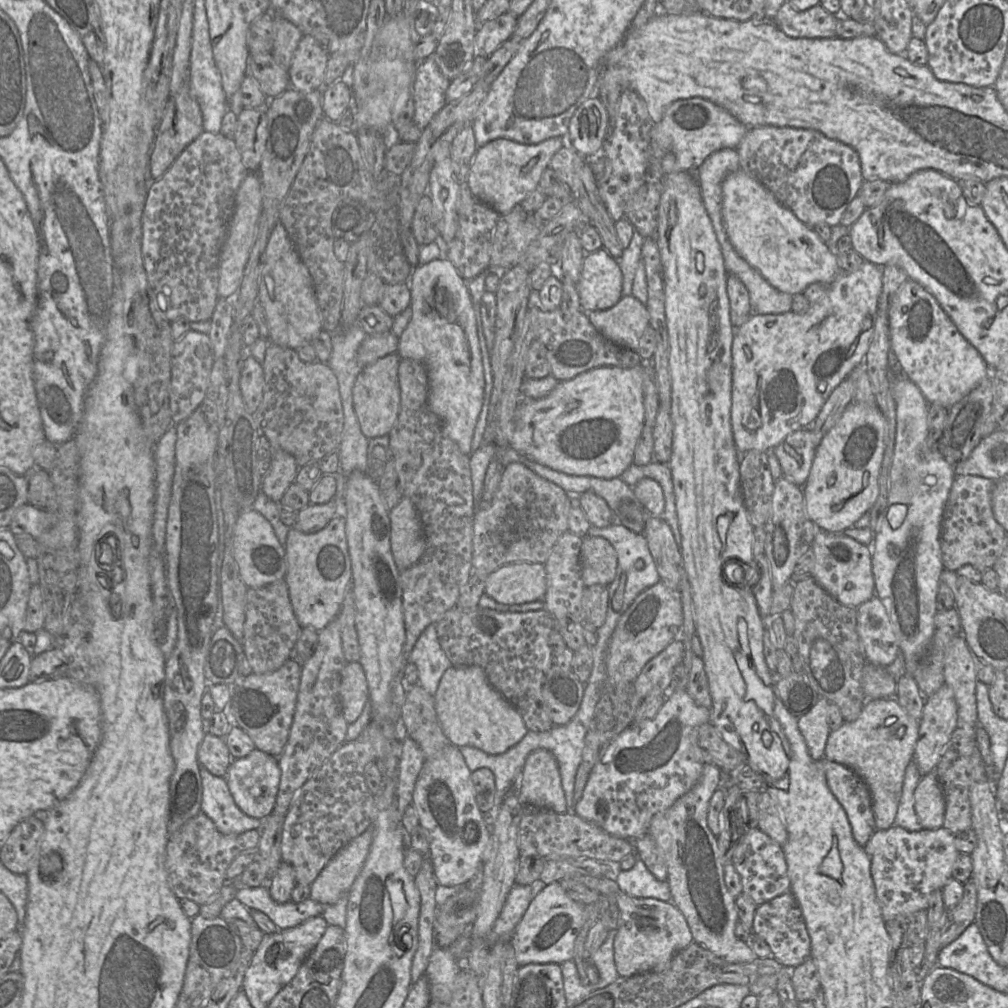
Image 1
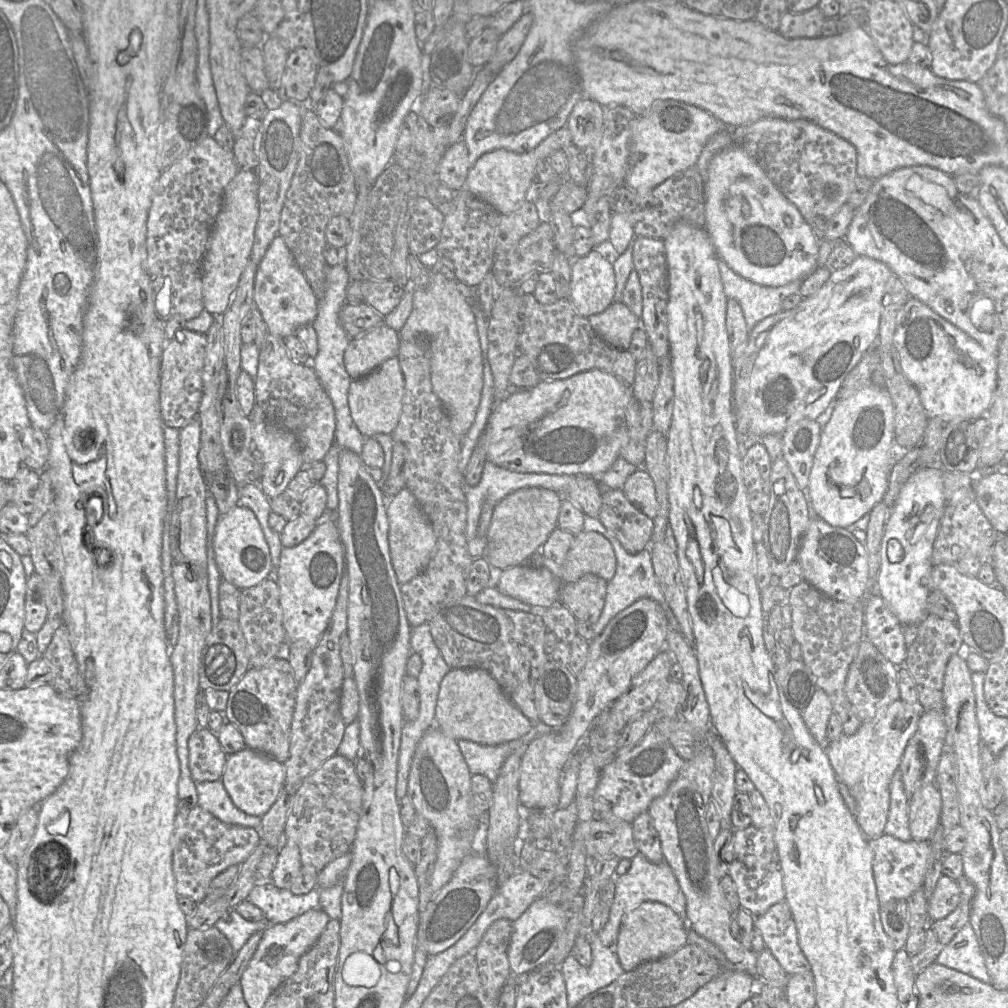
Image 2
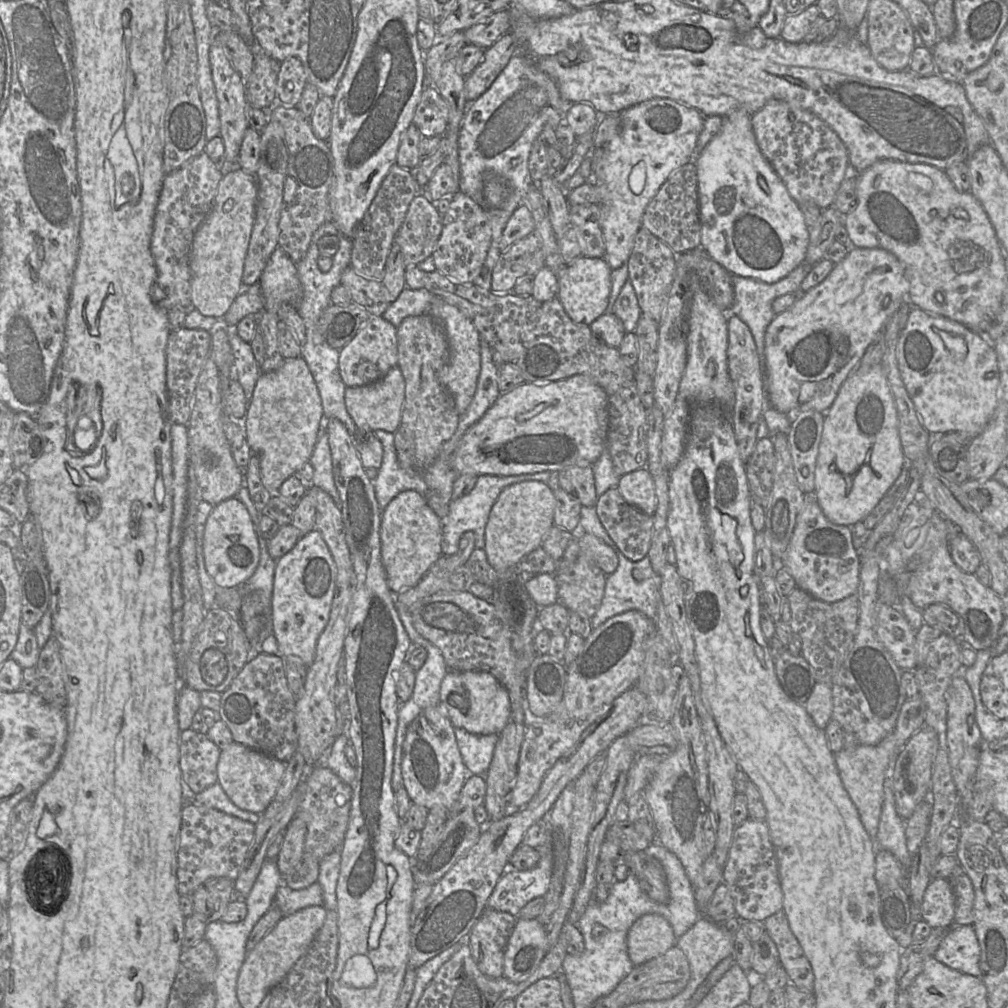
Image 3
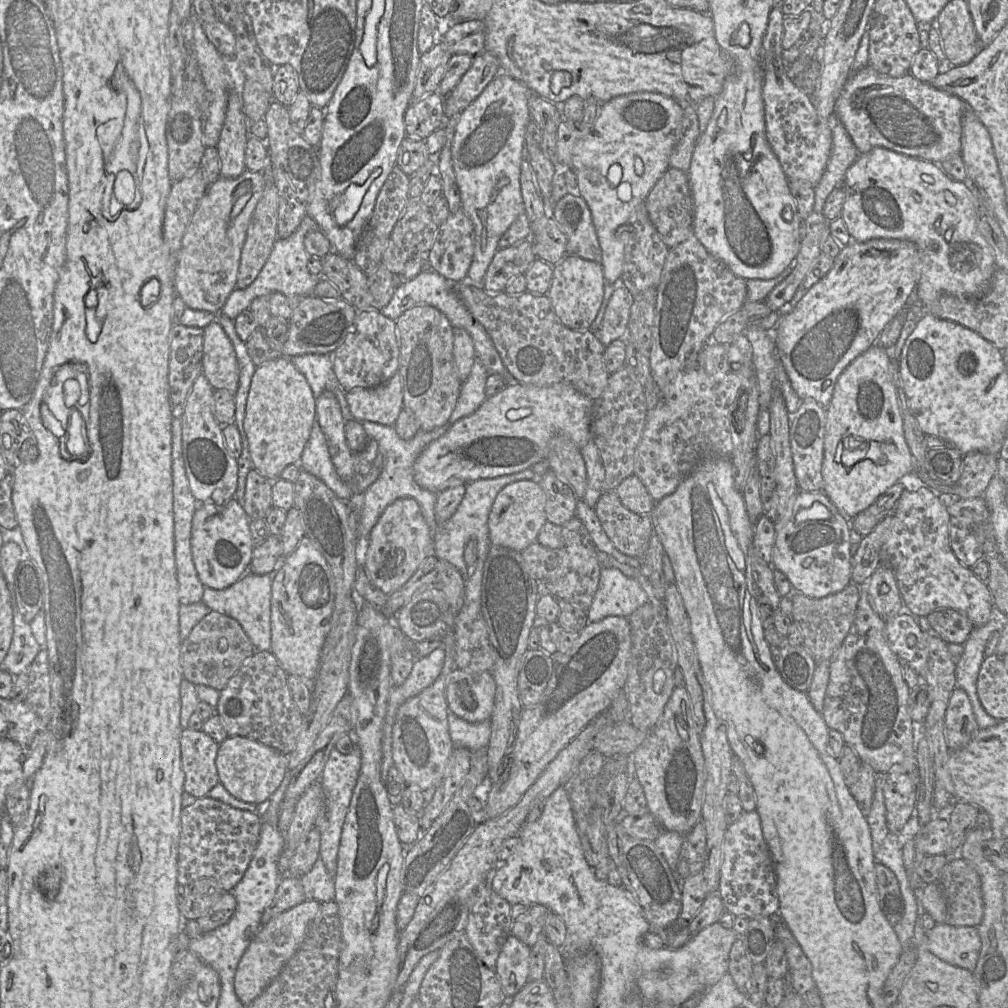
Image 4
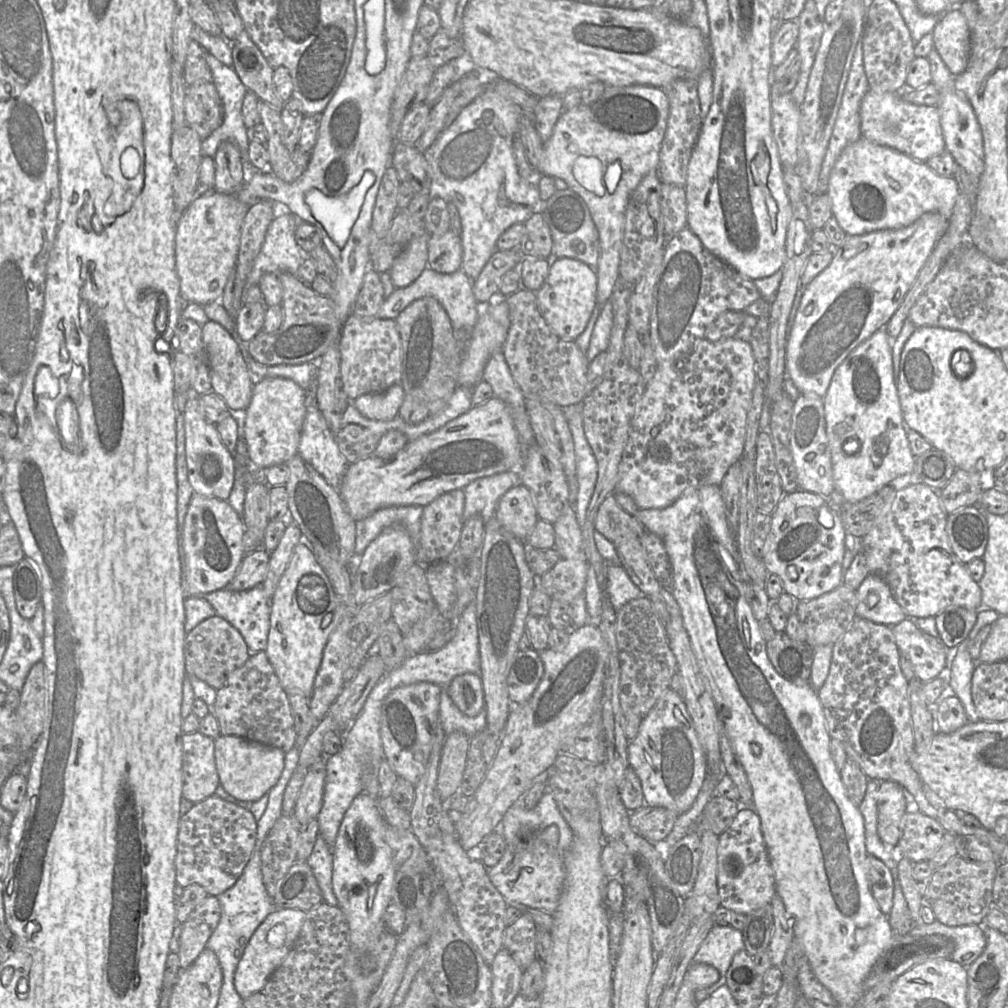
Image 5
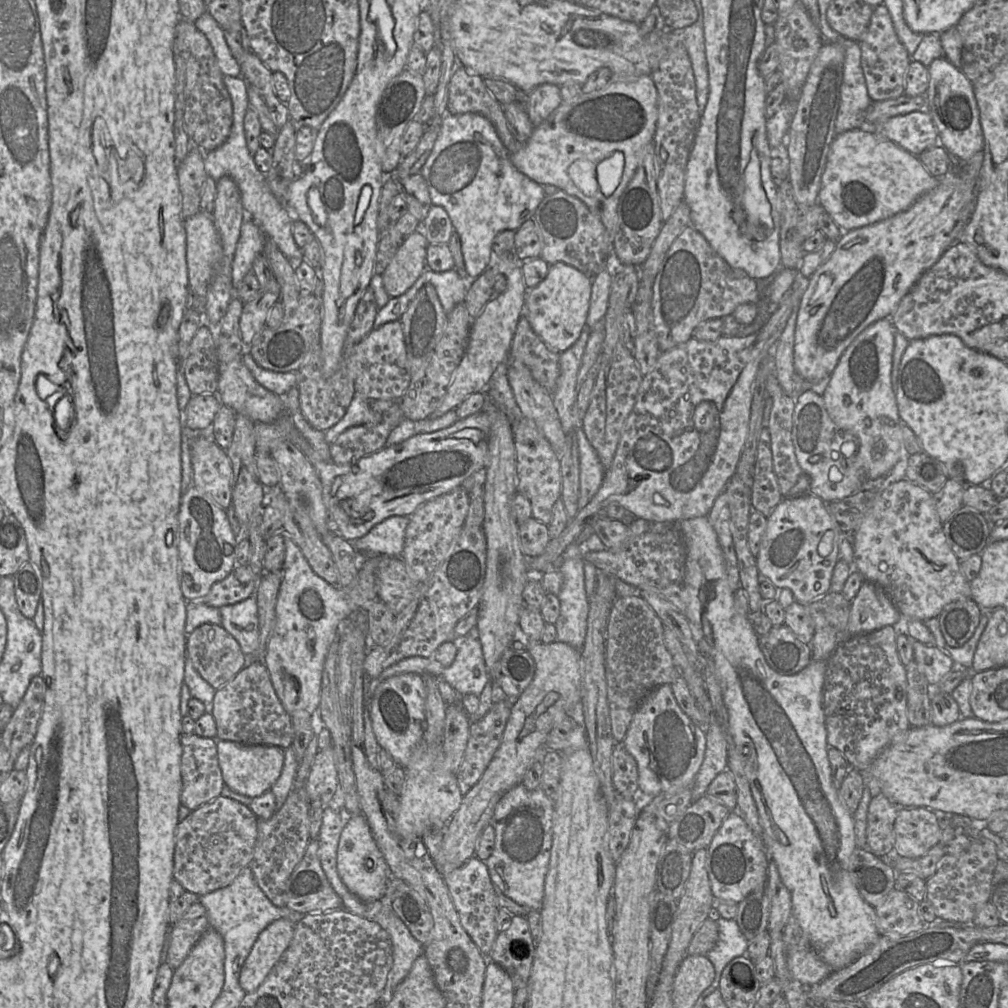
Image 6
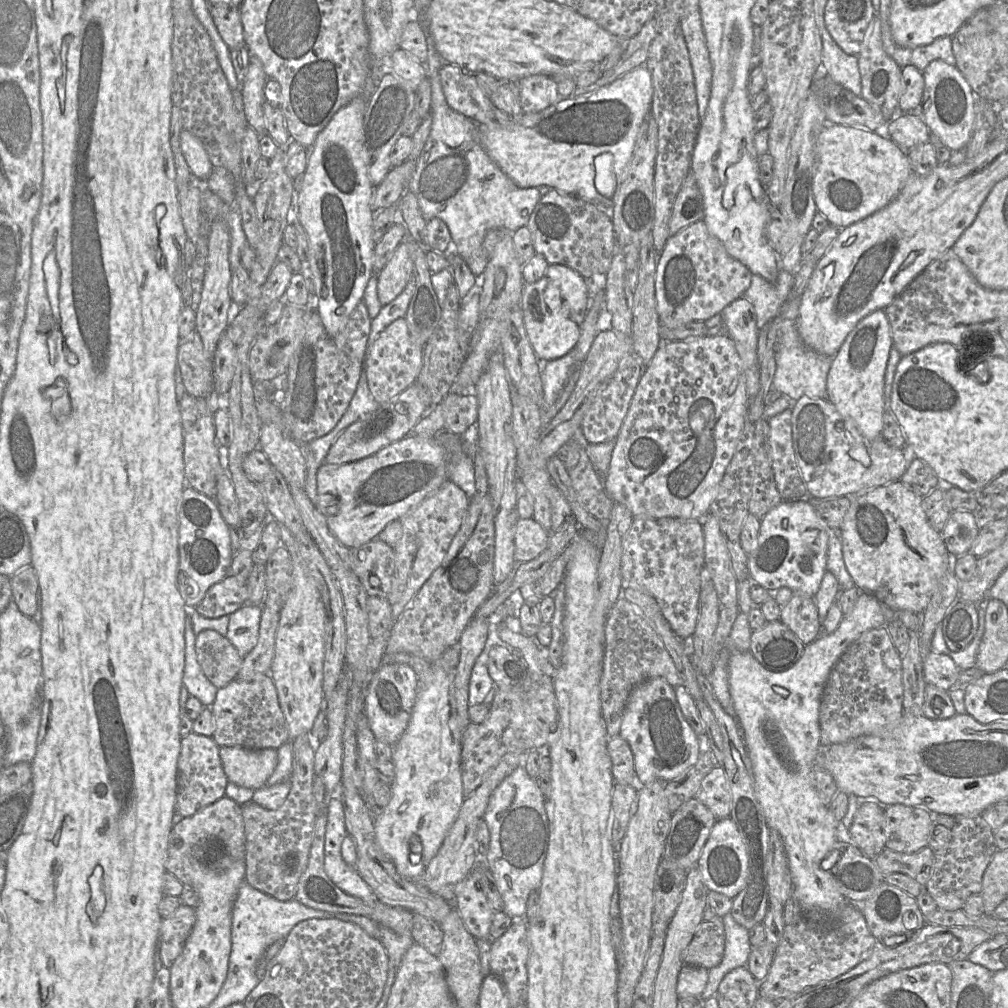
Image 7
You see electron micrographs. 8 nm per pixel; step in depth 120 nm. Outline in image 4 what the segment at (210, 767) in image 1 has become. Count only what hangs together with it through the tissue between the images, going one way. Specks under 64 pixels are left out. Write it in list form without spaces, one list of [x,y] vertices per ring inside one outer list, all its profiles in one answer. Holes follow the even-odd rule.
[[[184,728],[180,748],[184,790],[196,798],[206,797],[219,782],[216,767],[219,744],[203,730]]]

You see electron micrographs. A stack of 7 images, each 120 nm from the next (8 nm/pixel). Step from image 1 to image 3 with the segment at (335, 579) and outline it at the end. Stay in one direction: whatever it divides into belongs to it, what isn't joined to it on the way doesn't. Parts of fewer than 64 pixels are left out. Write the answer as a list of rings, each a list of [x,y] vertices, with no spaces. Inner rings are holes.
[[[312,529],[295,546],[276,561],[271,599],[271,632],[281,657],[298,656],[308,667],[315,658],[317,640],[326,627],[336,586],[337,568],[320,532]]]

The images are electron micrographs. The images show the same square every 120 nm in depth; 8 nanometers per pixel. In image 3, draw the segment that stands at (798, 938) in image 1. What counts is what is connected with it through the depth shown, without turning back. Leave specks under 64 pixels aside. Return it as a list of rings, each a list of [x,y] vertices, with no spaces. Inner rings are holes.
[[[783,910],[767,917],[763,929],[771,937],[779,954],[779,963],[789,981],[803,991],[814,992],[814,974],[809,960],[792,933]]]

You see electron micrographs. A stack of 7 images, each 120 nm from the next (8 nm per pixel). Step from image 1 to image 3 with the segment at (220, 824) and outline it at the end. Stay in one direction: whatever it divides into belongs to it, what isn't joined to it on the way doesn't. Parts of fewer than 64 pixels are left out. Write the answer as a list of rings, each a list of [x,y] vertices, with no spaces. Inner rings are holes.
[[[218,782],[196,794],[194,804],[200,804],[217,809],[221,812],[238,817],[253,824],[257,824],[261,818],[261,814],[242,810],[237,807],[229,799]]]

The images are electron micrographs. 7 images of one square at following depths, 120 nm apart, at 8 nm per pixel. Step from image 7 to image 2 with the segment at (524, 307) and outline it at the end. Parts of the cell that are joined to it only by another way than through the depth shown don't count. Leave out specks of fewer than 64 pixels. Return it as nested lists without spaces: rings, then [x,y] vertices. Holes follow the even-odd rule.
[[[596,249],[571,264],[569,301],[585,318],[605,311],[615,292],[613,265]]]

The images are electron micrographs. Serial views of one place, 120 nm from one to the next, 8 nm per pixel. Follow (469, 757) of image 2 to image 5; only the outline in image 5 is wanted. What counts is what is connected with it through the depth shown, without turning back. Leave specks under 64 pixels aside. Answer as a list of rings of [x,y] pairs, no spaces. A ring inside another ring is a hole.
[[[440,702],[440,723],[445,735],[461,731],[469,737],[487,727],[487,716],[469,717],[463,714],[454,702]]]

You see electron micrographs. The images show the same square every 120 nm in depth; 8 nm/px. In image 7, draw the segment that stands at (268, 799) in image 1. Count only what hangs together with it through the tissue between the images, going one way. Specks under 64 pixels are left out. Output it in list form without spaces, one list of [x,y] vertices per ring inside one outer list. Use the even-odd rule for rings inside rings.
[[[222,746],[219,757],[228,781],[252,790],[266,785],[278,762],[277,750],[272,748]]]

